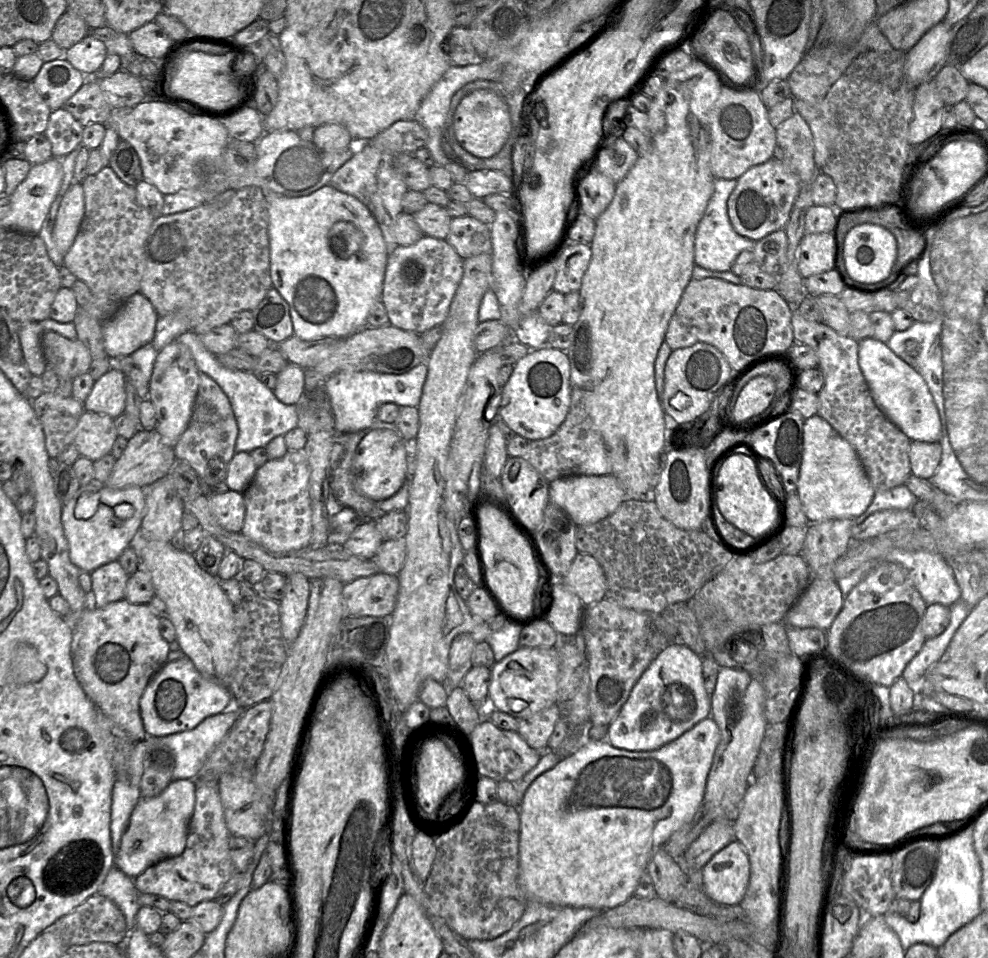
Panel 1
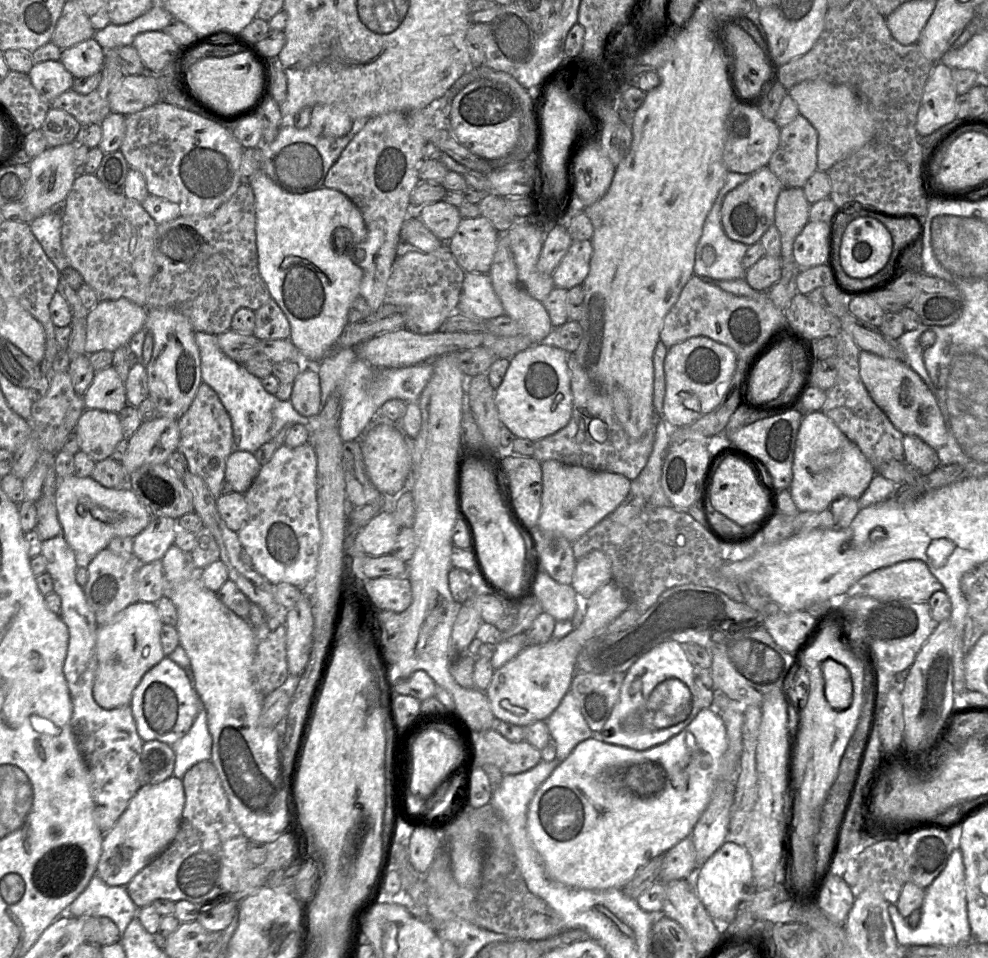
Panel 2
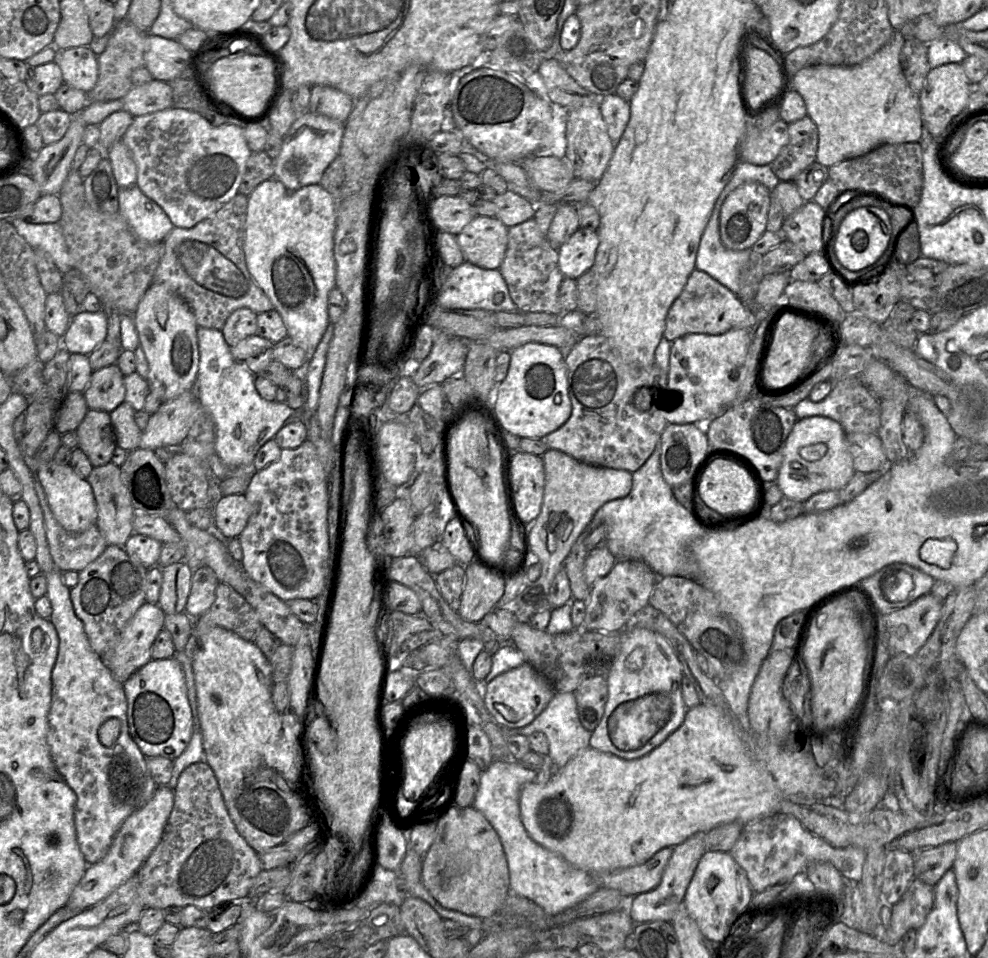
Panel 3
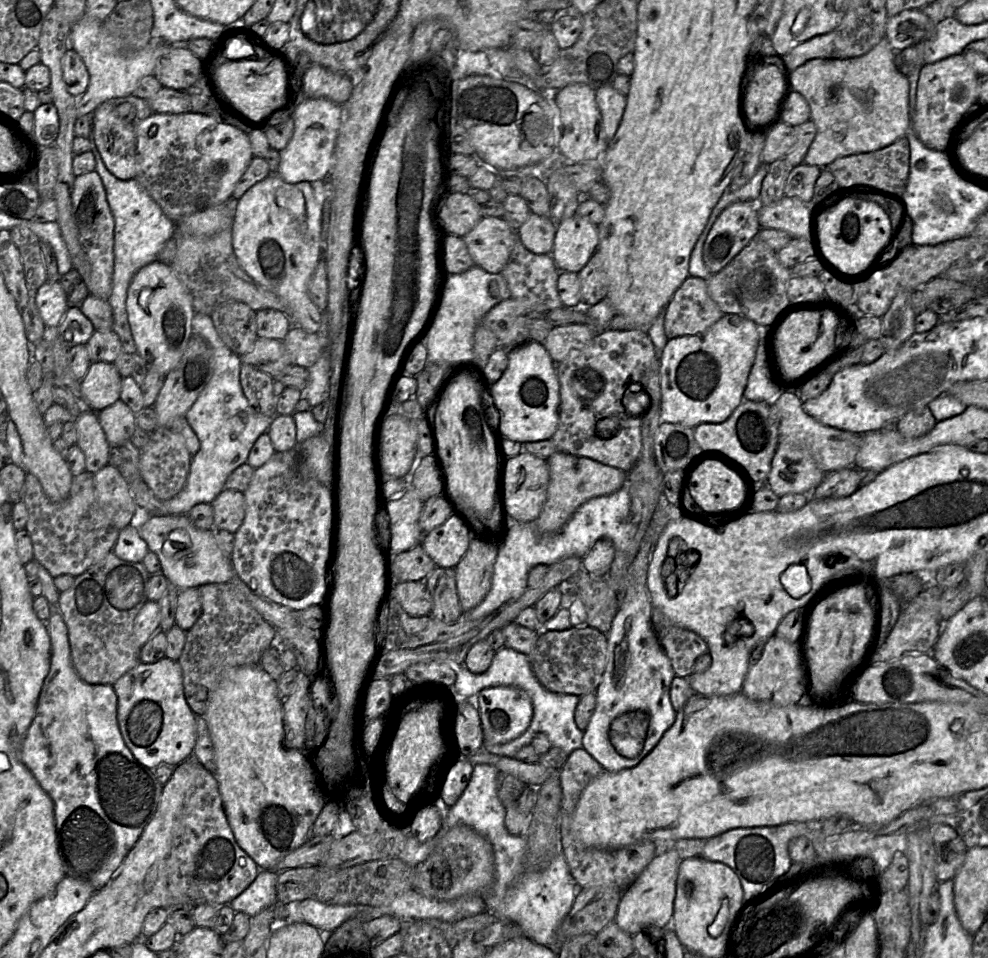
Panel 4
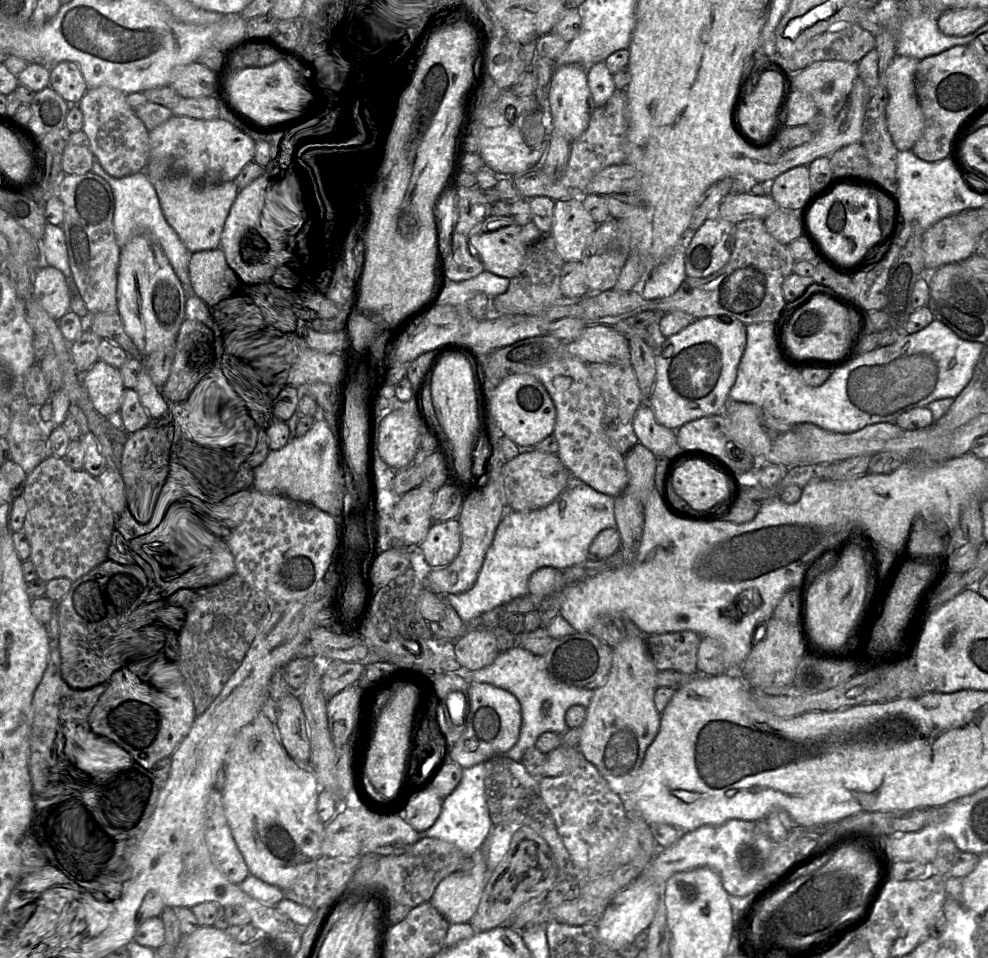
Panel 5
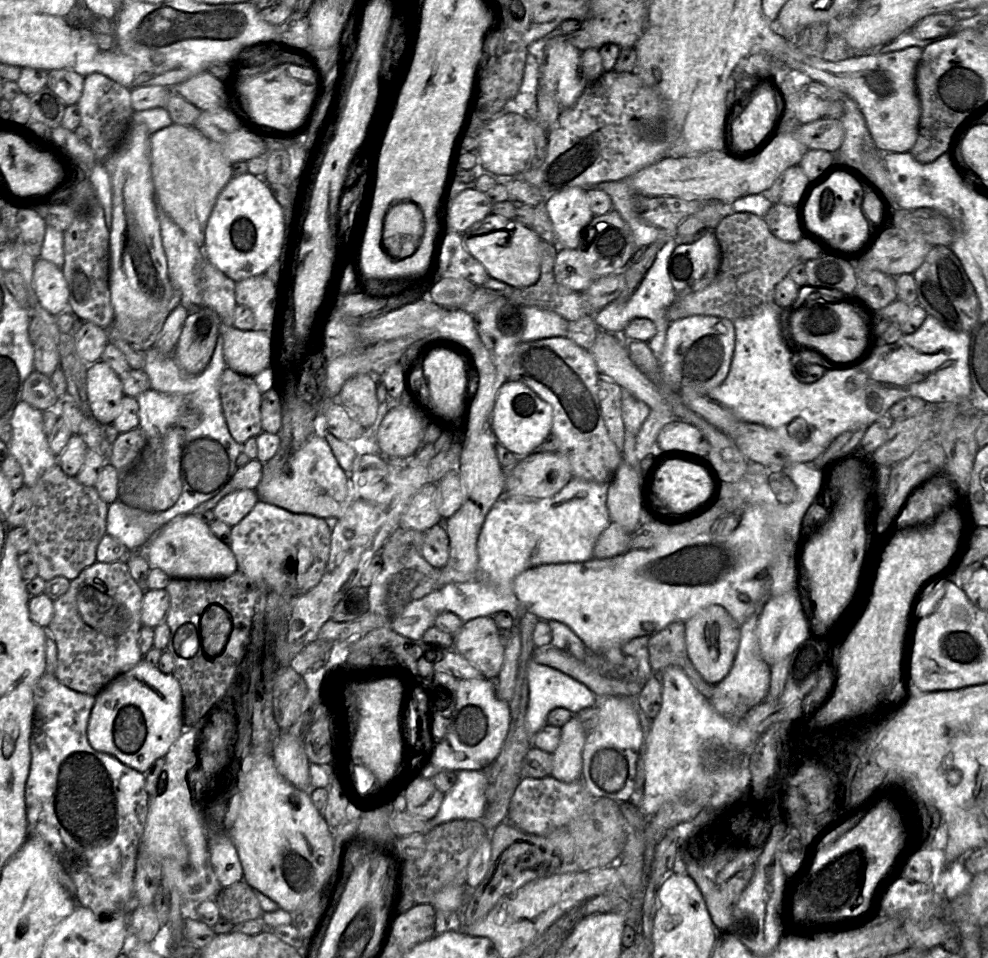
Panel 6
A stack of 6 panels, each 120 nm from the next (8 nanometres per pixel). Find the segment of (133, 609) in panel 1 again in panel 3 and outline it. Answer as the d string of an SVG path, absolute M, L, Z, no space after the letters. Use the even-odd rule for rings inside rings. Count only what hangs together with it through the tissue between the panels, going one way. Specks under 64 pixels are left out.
M144 603L126 625L120 642L102 657L121 684L152 660L151 649L164 621L159 604Z

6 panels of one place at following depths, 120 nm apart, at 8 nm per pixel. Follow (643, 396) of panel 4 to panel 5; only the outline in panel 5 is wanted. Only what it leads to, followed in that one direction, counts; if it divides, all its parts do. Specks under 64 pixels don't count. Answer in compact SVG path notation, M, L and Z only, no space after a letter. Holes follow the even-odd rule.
M588 364L590 375L598 386L604 400L603 430L611 444L625 456L637 443L633 430L633 419L641 405L641 391L631 364Z

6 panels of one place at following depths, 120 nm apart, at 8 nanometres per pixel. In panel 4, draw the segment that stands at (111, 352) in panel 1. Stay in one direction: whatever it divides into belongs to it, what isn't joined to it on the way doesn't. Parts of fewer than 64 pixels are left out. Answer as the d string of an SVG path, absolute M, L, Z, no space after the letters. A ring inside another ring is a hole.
M68 308L62 322L58 326L58 333L68 348L79 344L87 344L95 332L91 321L79 308Z

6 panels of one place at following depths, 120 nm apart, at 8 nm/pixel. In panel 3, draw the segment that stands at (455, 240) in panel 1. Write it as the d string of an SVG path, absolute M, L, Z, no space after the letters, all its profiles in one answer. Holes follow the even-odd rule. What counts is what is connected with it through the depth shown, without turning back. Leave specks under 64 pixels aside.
M475 216L457 235L465 262L497 270L508 244L508 228L496 217Z

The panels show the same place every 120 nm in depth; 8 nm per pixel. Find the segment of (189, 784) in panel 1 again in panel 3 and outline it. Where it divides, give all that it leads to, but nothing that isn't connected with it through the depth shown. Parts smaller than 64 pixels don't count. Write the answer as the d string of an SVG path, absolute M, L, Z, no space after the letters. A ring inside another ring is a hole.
M167 785L159 786L153 798L125 820L106 856L99 862L88 865L65 906L72 910L86 910L102 901L129 878L136 876L138 870L161 841L173 805L174 790Z

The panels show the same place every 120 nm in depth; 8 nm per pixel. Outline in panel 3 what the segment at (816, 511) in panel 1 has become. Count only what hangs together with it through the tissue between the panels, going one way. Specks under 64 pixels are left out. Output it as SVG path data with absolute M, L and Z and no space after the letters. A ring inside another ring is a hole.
M811 416L796 421L785 442L782 463L776 484L787 497L805 502L816 493L841 490L855 473L848 449L846 433L841 424L823 416Z

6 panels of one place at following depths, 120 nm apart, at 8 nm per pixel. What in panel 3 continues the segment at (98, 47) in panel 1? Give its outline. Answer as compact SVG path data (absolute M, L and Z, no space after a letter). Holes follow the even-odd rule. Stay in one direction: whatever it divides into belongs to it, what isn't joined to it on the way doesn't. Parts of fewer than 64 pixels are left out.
M78 46L57 51L55 62L59 65L63 82L86 93L92 91L98 79L98 56L89 46Z

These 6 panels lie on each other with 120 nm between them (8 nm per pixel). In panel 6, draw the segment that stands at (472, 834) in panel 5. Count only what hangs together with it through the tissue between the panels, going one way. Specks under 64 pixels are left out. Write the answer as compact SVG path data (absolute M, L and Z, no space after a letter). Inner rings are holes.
M485 770L457 771L455 785L445 793L437 814L429 819L430 827L459 819L481 820L486 808Z

